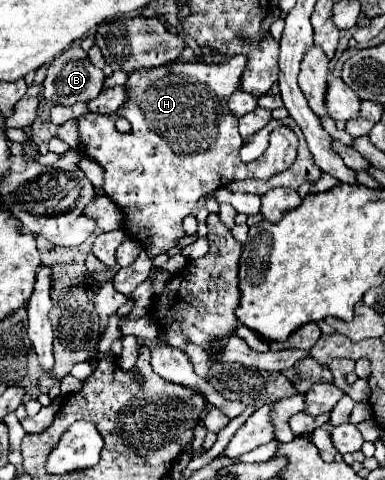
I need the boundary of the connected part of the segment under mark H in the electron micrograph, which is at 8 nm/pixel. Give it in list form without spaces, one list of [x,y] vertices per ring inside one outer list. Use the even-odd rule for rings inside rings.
[[[236,55],[224,65],[208,63],[168,63],[154,69],[140,69],[130,73],[126,81],[128,103],[112,115],[92,115],[86,113],[78,119],[78,133],[82,139],[80,149],[90,159],[104,167],[104,193],[126,213],[124,229],[130,239],[138,241],[148,249],[150,257],[166,253],[176,247],[176,241],[184,235],[182,219],[192,213],[192,207],[202,195],[216,191],[236,179],[268,179],[280,171],[286,171],[296,159],[298,137],[288,125],[280,125],[270,133],[268,149],[252,163],[240,159],[240,133],[238,119],[228,111],[228,97],[240,87],[240,75],[248,65],[246,55]],[[116,117],[126,117],[132,125],[130,133],[120,133],[114,127]]]

